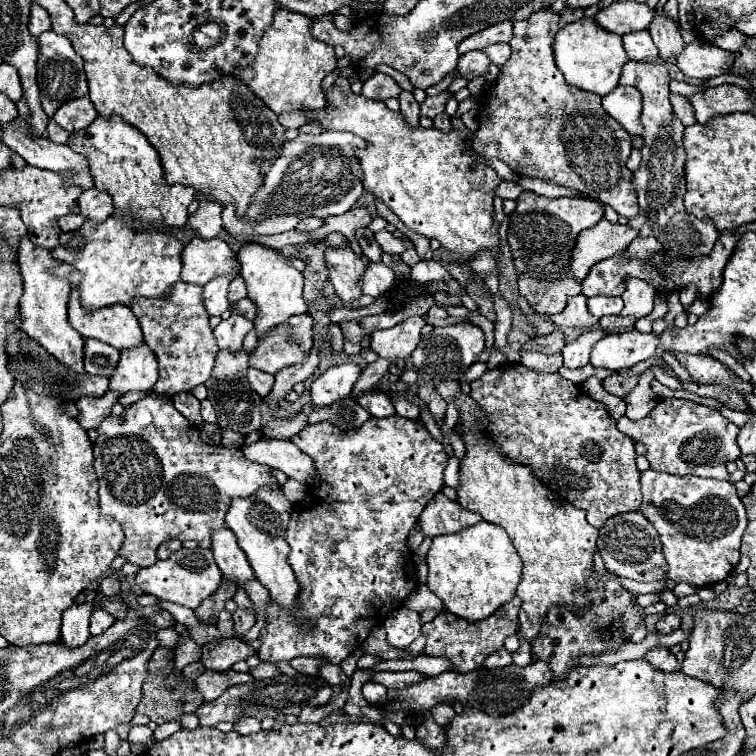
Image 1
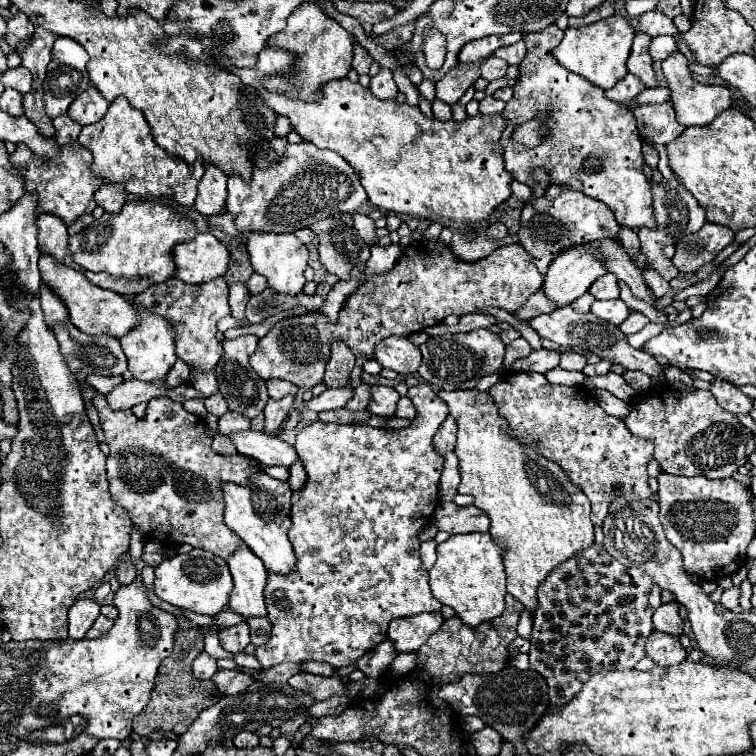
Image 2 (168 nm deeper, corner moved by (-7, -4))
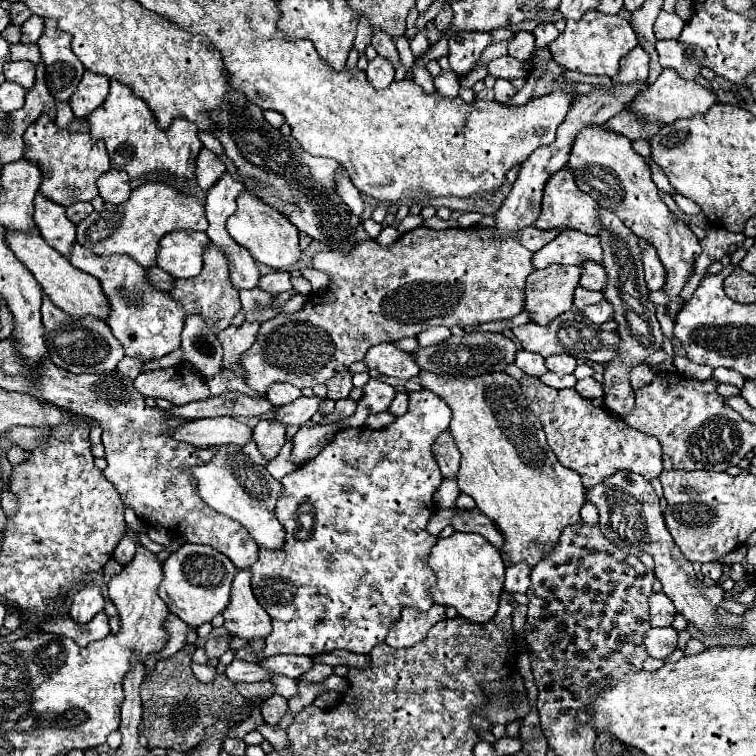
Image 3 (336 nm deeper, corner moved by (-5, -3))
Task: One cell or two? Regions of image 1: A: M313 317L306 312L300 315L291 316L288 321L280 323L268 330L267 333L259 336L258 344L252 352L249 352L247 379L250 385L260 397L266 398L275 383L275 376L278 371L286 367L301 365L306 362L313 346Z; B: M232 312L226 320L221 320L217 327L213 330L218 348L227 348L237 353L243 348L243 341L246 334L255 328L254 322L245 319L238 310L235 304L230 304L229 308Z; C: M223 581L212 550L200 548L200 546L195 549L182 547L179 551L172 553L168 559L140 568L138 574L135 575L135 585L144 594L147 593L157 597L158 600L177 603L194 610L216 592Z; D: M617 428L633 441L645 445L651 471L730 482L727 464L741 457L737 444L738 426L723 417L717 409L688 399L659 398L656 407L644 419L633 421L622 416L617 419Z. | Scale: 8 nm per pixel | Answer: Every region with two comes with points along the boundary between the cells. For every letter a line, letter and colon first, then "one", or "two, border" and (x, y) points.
A: two, border (249, 368), (255, 367), (274, 376)
B: one
C: one
D: one

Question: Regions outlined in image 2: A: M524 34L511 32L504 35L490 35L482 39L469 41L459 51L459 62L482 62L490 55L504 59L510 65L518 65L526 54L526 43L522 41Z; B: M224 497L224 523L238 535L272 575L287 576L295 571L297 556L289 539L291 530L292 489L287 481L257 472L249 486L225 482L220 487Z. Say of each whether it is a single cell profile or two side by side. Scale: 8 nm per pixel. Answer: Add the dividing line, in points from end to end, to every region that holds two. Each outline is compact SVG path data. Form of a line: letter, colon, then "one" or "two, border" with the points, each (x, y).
A: two, border (521, 41), (500, 46), (493, 54)
B: one

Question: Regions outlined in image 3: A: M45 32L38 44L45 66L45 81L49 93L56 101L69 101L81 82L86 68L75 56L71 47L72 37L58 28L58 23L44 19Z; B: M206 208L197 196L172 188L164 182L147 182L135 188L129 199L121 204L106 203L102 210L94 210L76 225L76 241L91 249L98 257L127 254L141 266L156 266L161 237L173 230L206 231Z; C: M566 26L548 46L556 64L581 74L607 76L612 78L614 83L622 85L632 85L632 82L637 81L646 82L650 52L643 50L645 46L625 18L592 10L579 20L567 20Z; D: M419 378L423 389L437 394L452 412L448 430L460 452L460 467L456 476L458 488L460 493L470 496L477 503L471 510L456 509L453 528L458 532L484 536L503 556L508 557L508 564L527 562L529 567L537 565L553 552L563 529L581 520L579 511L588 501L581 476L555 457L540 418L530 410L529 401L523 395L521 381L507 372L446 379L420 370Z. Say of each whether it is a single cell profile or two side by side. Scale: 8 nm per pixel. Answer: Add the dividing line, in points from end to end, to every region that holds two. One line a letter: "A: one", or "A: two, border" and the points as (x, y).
A: one
B: one
C: two, border (641, 44), (635, 45), (619, 61), (618, 71), (612, 79)
D: two, border (476, 508), (496, 525), (496, 528), (504, 538), (502, 552)

